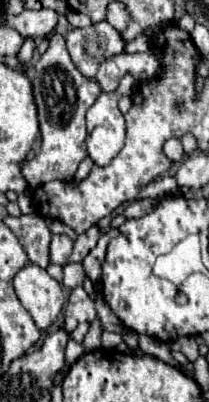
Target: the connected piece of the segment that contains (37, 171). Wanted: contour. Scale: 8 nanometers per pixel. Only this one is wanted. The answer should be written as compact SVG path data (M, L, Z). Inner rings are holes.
M50 35L48 51L38 59L34 69L30 71L34 101L38 109L38 121L41 133L40 151L34 159L28 159L22 165L22 175L32 189L48 181L72 181L80 161L86 153L86 111L96 103L102 89L96 79L84 77L80 69L76 69L74 61L68 55L66 41L62 35Z

